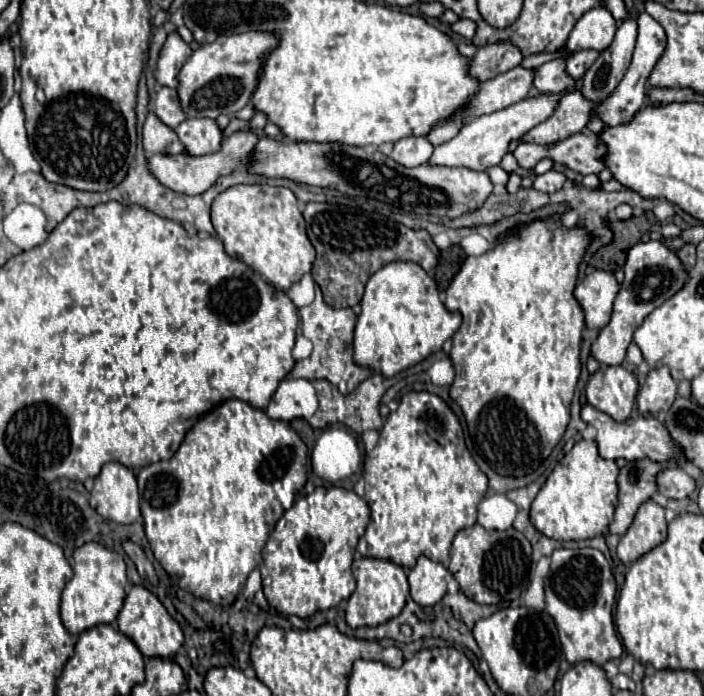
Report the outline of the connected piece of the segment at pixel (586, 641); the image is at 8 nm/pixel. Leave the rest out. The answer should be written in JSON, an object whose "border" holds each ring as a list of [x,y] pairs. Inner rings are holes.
{"border":[[[592,547],[584,549],[556,549],[552,553],[550,573],[546,577],[546,613],[554,617],[558,627],[564,657],[570,665],[580,661],[594,661],[604,665],[622,655],[612,607],[616,601],[616,581],[606,557]]]}

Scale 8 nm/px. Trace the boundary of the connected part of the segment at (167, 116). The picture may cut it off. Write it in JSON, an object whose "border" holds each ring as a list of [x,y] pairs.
{"border":[[[160,87],[160,91],[156,93],[154,113],[168,127],[176,127],[178,123],[182,123],[186,119],[182,115],[182,109],[178,107],[178,97],[174,95],[174,89],[170,89],[170,87]]]}

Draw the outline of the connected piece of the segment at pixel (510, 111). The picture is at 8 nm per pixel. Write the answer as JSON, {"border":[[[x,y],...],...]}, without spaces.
{"border":[[[538,93],[534,97],[526,97],[518,103],[502,109],[502,111],[494,111],[490,115],[468,119],[454,139],[450,139],[448,143],[442,143],[434,149],[430,163],[446,165],[446,167],[468,167],[474,171],[484,171],[492,165],[498,165],[502,161],[502,157],[508,153],[508,147],[512,141],[524,137],[530,129],[534,129],[536,125],[540,125],[554,113],[562,95],[564,93]]]}

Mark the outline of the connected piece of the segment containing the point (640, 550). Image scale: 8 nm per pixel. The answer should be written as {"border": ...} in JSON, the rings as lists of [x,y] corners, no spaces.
{"border":[[[650,499],[640,505],[634,523],[620,537],[616,553],[622,563],[632,563],[638,557],[642,557],[646,551],[654,549],[664,539],[666,539],[664,507]]]}

